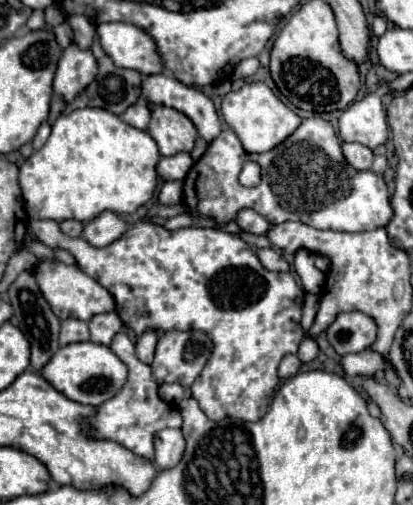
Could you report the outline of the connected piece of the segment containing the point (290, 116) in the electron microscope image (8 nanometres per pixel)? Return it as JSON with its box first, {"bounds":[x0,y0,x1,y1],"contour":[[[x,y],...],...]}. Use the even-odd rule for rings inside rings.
{"bounds":[222,83,302,153],"contour":[[[246,83],[240,91],[230,91],[222,99],[222,117],[228,127],[236,131],[248,153],[266,153],[274,149],[302,123],[302,119],[290,107],[286,107],[266,83]]]}

